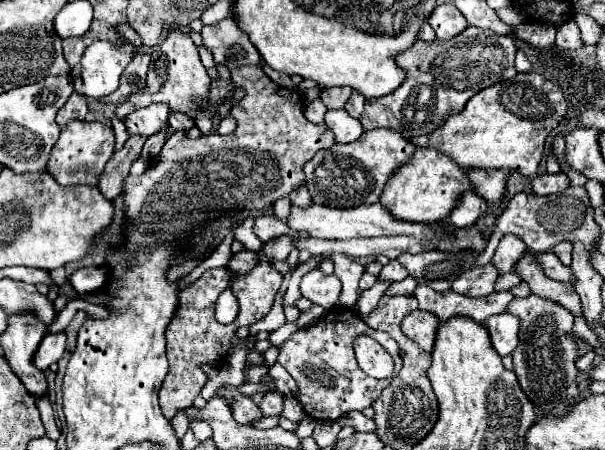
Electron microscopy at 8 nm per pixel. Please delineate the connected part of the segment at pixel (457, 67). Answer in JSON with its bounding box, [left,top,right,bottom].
[360,26,518,140]

